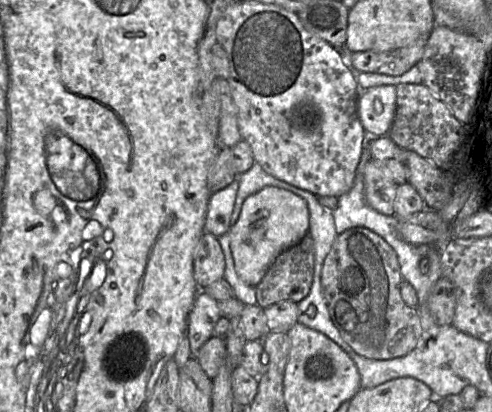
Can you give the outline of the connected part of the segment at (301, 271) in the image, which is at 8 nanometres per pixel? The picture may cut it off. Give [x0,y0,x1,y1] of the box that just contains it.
[255,233,315,309]

